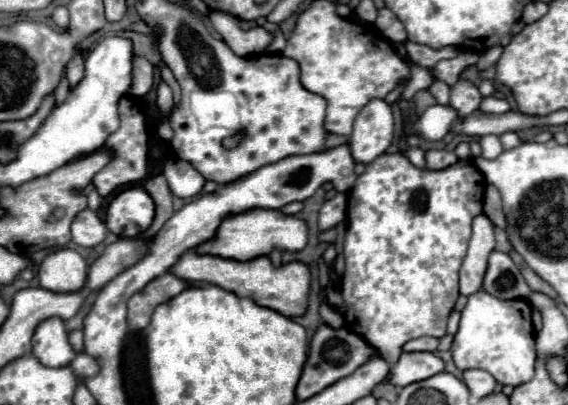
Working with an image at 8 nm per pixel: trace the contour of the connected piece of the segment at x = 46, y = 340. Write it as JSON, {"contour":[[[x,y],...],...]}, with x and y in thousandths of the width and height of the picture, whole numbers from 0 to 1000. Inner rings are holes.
{"contour":[[[90,783],[76,793],[58,827],[58,877],[83,906],[114,906],[132,886],[132,867],[118,842],[111,788]]]}

